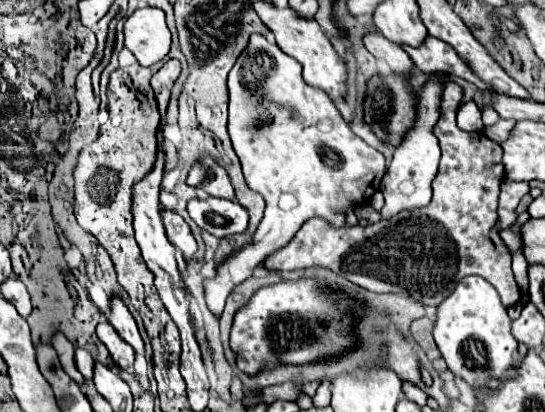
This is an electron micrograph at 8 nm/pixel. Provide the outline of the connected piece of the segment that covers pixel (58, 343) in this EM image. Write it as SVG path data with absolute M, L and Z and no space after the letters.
M58 331L52 335L52 345L58 351L58 359L60 359L62 367L64 367L64 371L82 387L82 375L78 373L78 369L74 365L74 345Z

